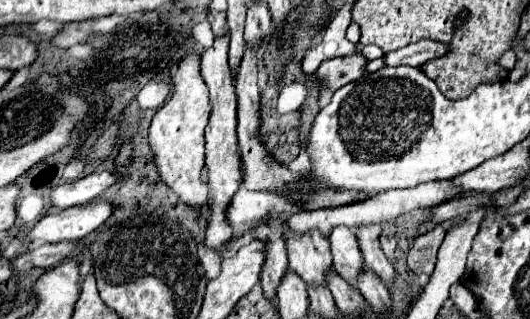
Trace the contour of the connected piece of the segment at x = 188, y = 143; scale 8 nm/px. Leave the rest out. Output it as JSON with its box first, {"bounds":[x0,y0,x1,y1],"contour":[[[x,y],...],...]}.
{"bounds":[150,51,210,215],"contour":[[[194,51],[190,55],[186,55],[178,65],[176,69],[170,73],[170,81],[172,81],[172,93],[170,97],[164,101],[164,105],[156,111],[154,119],[152,119],[152,125],[150,125],[150,149],[154,151],[156,155],[156,165],[158,165],[158,171],[160,171],[160,179],[188,205],[196,207],[200,215],[206,215],[208,213],[202,213],[202,205],[208,205],[208,185],[204,185],[200,181],[200,171],[204,169],[204,127],[208,123],[208,115],[210,115],[210,101],[208,101],[208,89],[206,89],[206,83],[200,75],[200,55]]]}

